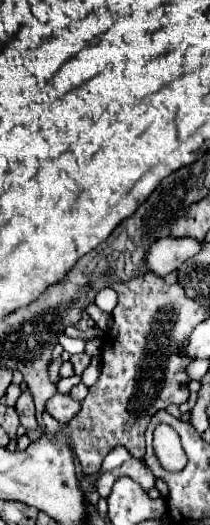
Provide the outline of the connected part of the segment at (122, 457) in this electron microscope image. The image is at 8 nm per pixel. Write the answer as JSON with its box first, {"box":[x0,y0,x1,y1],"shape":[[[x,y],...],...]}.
{"box":[101,446,133,472],"shape":[[[117,446],[117,448],[115,448],[115,450],[113,450],[105,460],[103,460],[101,472],[117,468],[117,466],[121,466],[125,460],[129,460],[129,458],[133,458],[133,456],[127,452],[127,448],[125,448],[125,446]]]}

